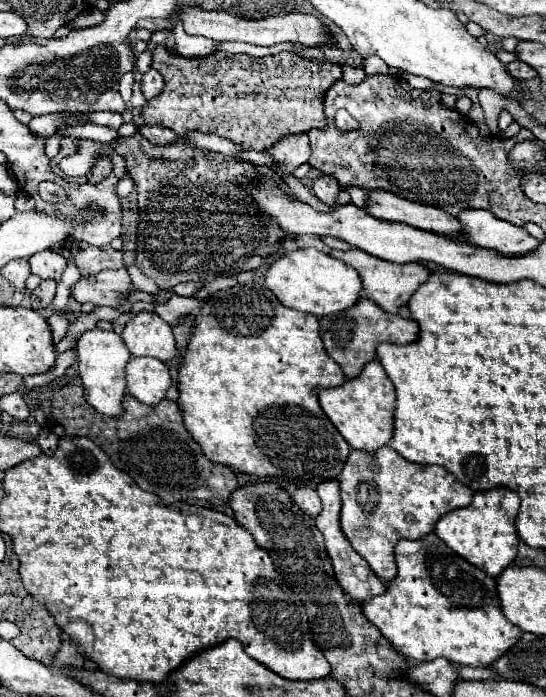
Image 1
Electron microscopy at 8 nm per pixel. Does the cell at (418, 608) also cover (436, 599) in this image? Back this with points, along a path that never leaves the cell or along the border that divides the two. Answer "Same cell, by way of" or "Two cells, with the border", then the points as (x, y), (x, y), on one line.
Same cell, by way of (426, 615)

